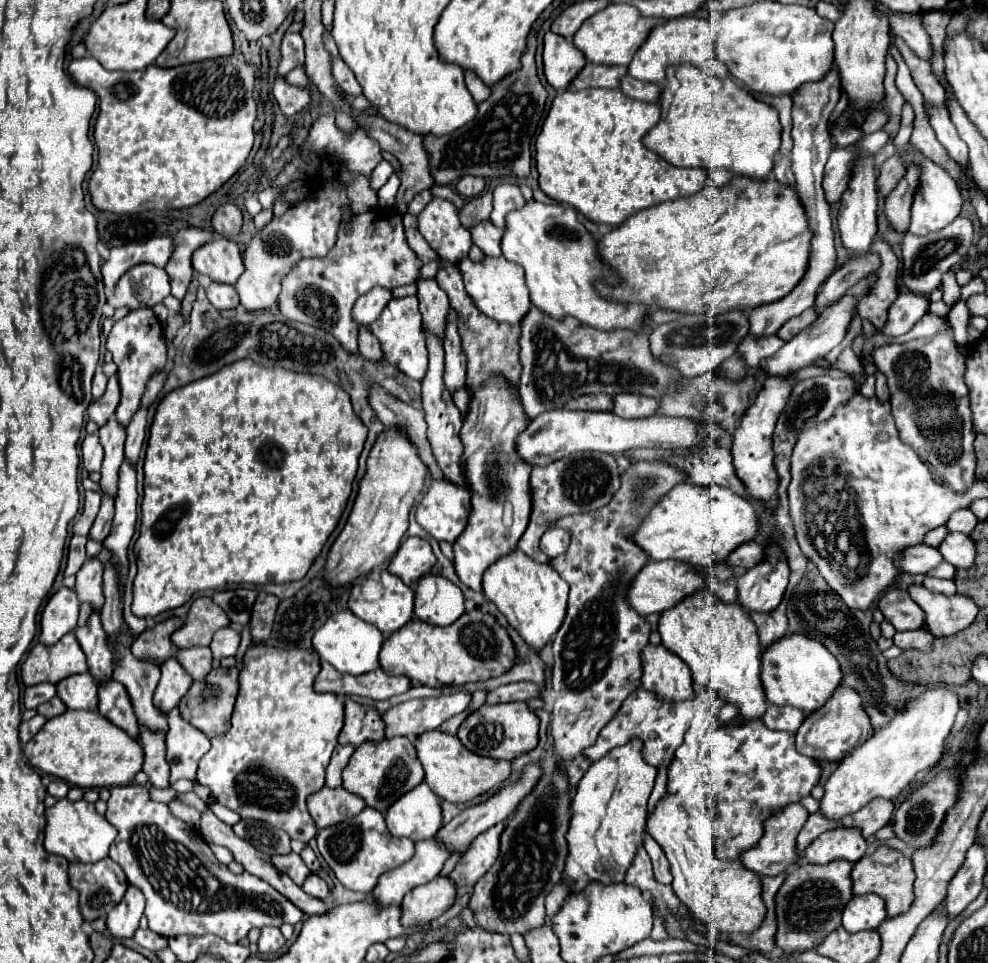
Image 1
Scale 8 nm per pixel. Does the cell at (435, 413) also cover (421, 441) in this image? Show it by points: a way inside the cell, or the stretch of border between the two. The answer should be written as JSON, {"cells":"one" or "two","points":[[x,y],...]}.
{"cells":"two","points":[[422,409],[424,410],[427,423],[427,438],[430,442],[435,462],[443,473],[443,478]]}

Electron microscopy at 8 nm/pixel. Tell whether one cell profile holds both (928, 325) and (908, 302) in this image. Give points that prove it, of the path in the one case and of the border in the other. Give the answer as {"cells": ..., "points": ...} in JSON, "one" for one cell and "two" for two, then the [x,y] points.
{"cells":"two","points":[[892,338],[901,337],[902,335],[908,333],[908,331],[911,331],[914,328],[914,325],[926,313],[929,312]]}

